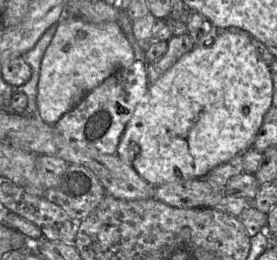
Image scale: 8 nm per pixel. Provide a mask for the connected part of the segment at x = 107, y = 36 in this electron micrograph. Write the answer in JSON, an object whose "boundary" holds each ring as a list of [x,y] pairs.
{"boundary":[[[62,17],[41,63],[37,91],[40,118],[55,125],[106,78],[135,60],[133,48],[119,22],[93,24],[76,17]]]}

